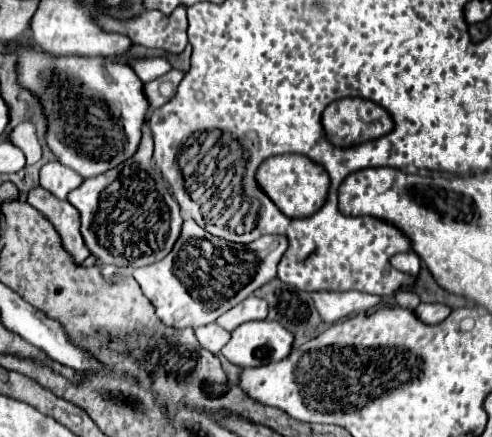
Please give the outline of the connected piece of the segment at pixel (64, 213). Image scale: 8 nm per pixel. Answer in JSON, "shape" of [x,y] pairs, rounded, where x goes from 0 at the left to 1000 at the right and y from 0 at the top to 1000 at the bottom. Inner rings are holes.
{"shape":[[[73,428],[57,442],[57,465],[102,501],[102,510],[126,542],[130,570],[150,588],[150,597],[171,602],[171,593],[183,588],[183,574],[175,570],[163,538],[163,487],[154,474],[146,474],[138,460],[110,451],[85,428]]]}

